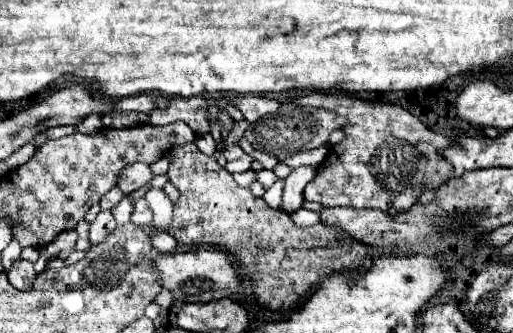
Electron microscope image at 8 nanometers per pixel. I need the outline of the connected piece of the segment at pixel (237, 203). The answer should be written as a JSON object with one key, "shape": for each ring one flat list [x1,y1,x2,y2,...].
{"shape":[[194,143,172,147,170,153,172,163,168,169,168,177,170,183,180,189,180,201,174,207,172,235,178,243,218,247,230,253,242,265,244,273,250,275,252,289,260,305,272,311,290,311,300,303,300,299,308,297,310,291,314,291,326,277,334,273,354,273,364,265,368,253,366,247,350,237,344,229,328,227,322,223,304,229,294,225,286,213,268,207,264,199,258,199,248,189,242,189,224,167,220,167,212,157,204,155]]}

